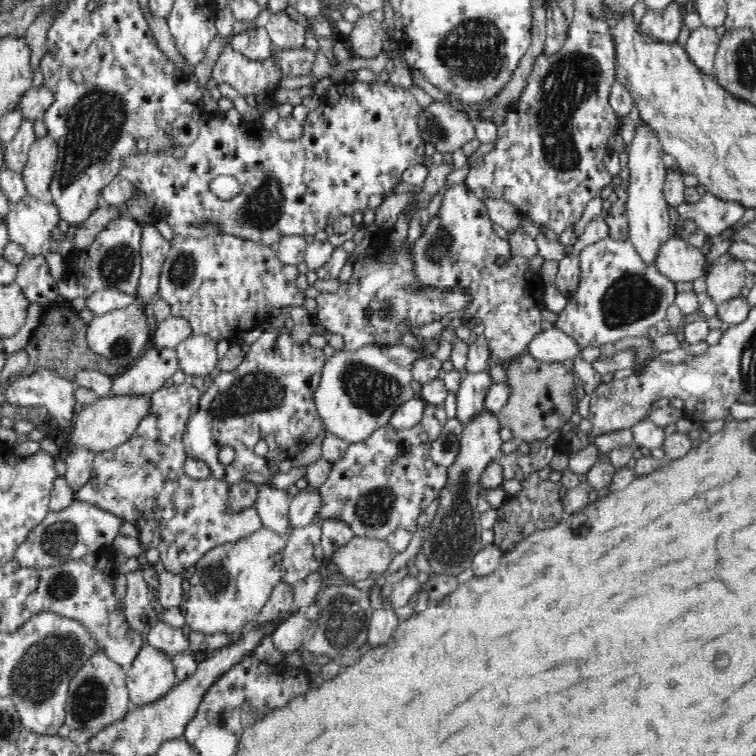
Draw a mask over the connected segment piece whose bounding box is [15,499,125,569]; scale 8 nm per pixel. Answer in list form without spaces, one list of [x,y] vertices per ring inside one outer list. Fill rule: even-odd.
[[[76,499],[63,512],[49,512],[47,518],[32,530],[27,540],[16,550],[15,560],[33,569],[50,568],[70,560],[79,560],[99,549],[112,547],[125,519],[98,506]]]

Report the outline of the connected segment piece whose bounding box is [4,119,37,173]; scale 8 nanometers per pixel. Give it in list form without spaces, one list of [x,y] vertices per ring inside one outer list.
[[[22,119],[21,126],[14,139],[4,146],[4,167],[14,172],[24,172],[30,146],[36,138],[32,121]]]

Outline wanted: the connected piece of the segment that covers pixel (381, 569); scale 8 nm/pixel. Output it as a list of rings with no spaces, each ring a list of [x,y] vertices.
[[[354,536],[331,562],[341,574],[352,581],[366,580],[372,574],[376,574],[376,580],[380,581],[380,576],[390,570],[394,557],[392,548],[388,547],[385,540]]]

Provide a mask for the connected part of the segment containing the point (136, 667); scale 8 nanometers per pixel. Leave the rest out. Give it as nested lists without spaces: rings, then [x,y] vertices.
[[[142,642],[136,658],[126,670],[125,679],[134,705],[154,702],[177,683],[172,656],[152,643]]]

